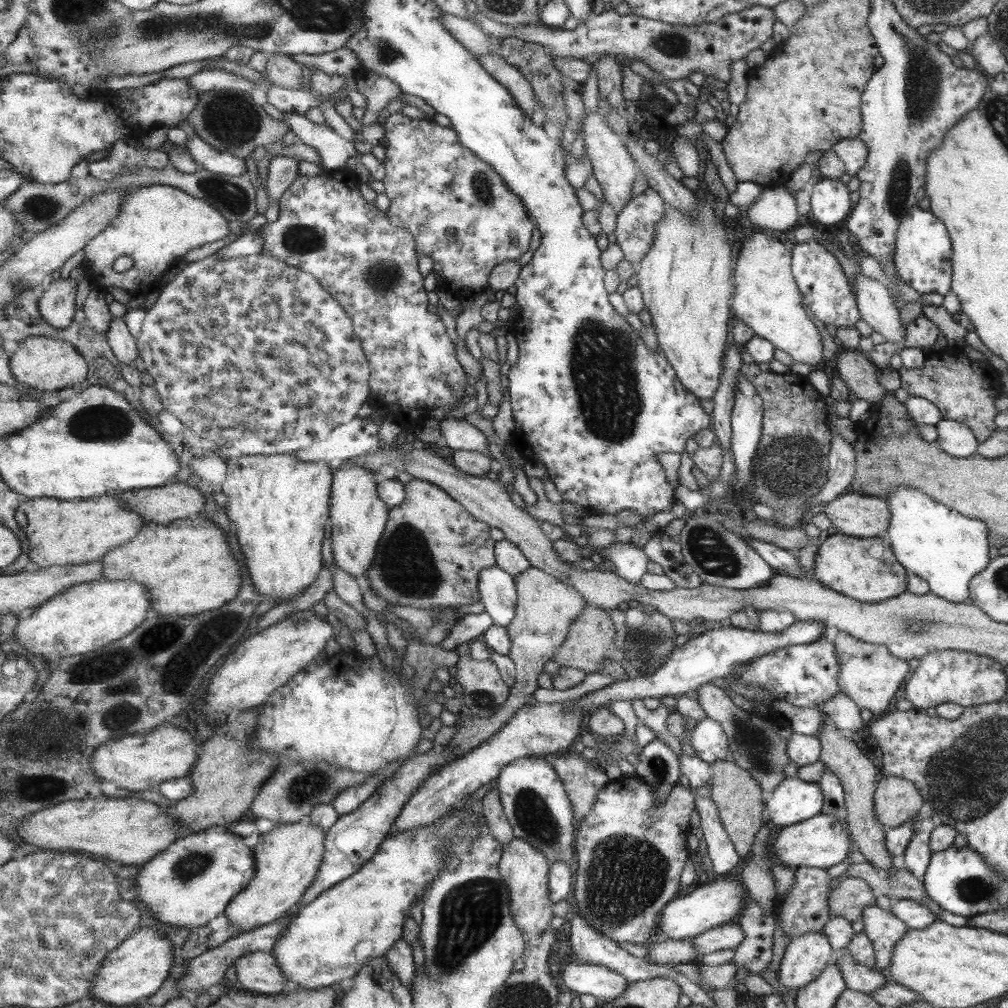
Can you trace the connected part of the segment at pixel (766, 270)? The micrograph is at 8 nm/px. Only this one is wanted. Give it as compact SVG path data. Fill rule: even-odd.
M752 231L741 243L733 272L732 308L736 320L745 323L755 335L771 342L775 349L791 356L793 363L817 366L821 360L821 336L807 318L796 280L789 270L789 252L783 243Z

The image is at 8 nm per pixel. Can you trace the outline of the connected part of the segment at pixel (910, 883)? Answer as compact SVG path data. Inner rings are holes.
M869 862L850 863L842 877L863 880L875 892L875 896L885 896L896 900L913 900L925 906L931 913L939 913L940 907L927 896L921 882L917 881L903 867L893 867L889 873L875 871Z

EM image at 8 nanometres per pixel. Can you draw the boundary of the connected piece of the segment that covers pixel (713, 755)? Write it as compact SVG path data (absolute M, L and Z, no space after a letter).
M705 716L697 721L693 730L688 733L689 745L694 754L711 764L715 760L728 759L728 742L718 722Z

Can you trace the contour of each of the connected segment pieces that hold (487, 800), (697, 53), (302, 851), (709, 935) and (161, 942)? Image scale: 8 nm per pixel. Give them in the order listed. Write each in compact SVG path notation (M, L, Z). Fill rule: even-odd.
M497 788L489 789L479 802L480 808L483 808L483 817L487 822L487 828L496 837L501 844L506 845L514 837L511 825L507 822L502 811Z
M750 6L737 13L727 14L715 22L701 23L697 26L672 25L633 13L617 14L614 10L589 12L589 16L582 23L577 23L573 30L551 29L540 23L521 24L513 28L489 20L480 10L473 14L472 21L475 21L475 25L489 38L515 37L537 46L548 46L551 49L551 56L555 58L581 60L595 53L622 55L628 59L641 61L665 80L679 80L686 78L691 72L701 72L705 76L713 76L717 80L727 82L730 79L731 63L742 60L748 52L759 49L771 36L772 24L776 20L771 8Z
M301 820L293 824L282 824L272 828L270 831L259 834L256 845L251 845L253 859L256 860L256 874L250 884L235 896L225 908L226 922L229 922L235 933L253 931L263 925L273 923L281 919L287 913L287 910L294 906L304 896L305 890L316 879L316 873L319 872L321 859L325 854L325 832L317 826L313 826L307 820Z
M732 921L705 930L705 933L699 934L691 940L694 942L696 954L700 957L719 950L733 952L743 936L741 927L735 921Z
M138 928L117 951L107 954L105 963L101 964L97 976L93 978L89 997L119 1007L133 1006L139 997L147 999L167 978L167 972L173 963L171 952L172 945L166 940L166 934L164 938L164 934L153 928Z

